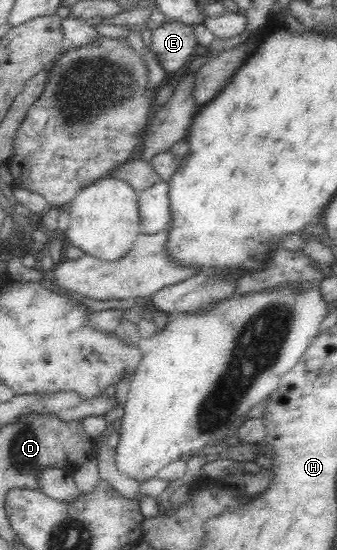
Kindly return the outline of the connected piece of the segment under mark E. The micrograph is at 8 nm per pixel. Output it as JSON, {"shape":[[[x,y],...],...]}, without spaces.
{"shape":[[[166,20],[153,29],[148,48],[167,75],[171,75],[190,63],[197,45],[191,25]]]}

